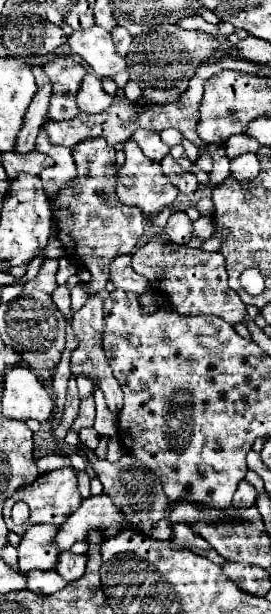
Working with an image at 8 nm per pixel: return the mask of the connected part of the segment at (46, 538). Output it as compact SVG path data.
M35 524L23 536L17 552L19 552L19 570L29 572L33 568L53 570L59 562L61 550L55 546L55 536L59 526L53 524Z

